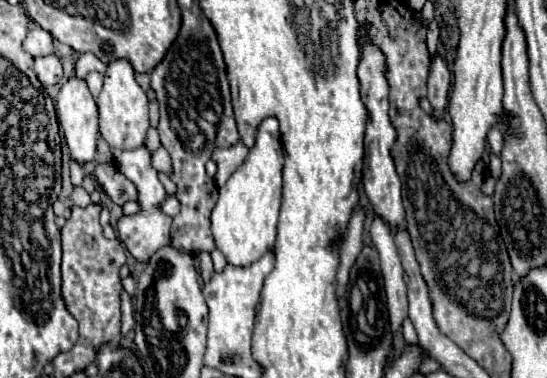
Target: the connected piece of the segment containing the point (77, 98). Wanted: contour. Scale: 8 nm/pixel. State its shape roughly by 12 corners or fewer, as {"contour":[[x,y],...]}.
{"contour":[[72,76],[56,98],[70,156],[94,160],[98,110],[86,80]]}

